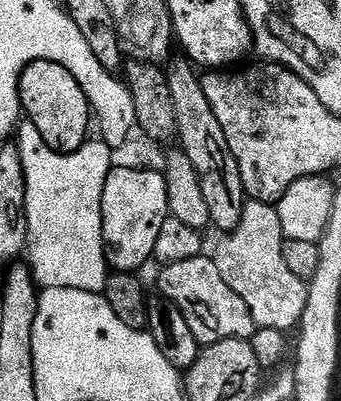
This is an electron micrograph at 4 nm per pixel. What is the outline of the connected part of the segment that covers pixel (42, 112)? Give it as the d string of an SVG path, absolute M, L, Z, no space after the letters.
M36 61L26 66L26 72L18 86L18 92L22 98L22 109L25 118L36 129L40 129L40 137L54 151L62 155L70 155L79 151L88 141L86 135L92 131L92 108L84 89L64 69L64 65L56 65L52 61Z

